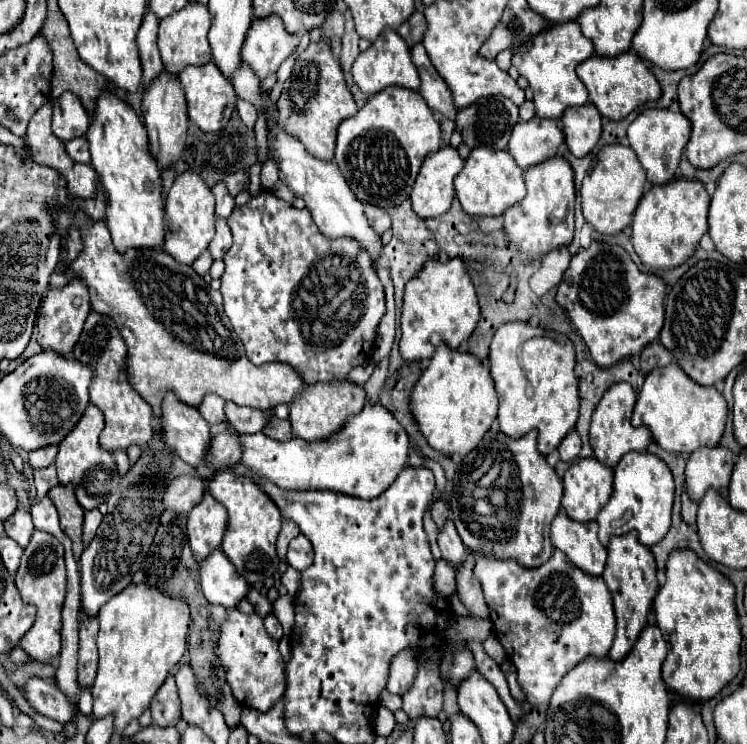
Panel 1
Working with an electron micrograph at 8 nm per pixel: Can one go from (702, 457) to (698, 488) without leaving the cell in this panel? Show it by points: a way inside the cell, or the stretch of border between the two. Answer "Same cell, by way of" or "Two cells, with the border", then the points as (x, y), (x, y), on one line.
Same cell, by way of (704, 473)

